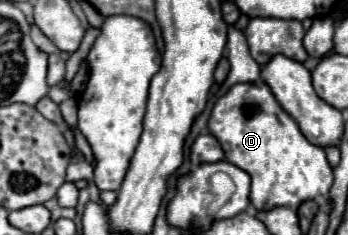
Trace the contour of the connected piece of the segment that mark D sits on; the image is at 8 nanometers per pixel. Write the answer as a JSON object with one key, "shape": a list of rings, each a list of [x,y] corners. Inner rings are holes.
{"shape":[[[264,80],[232,86],[216,102],[216,106],[212,110],[212,118],[208,122],[208,128],[222,144],[226,160],[250,174],[250,178],[252,178],[250,200],[254,204],[254,208],[270,210],[274,206],[300,206],[304,200],[328,196],[328,190],[332,186],[332,168],[326,160],[324,148],[314,146],[306,140],[306,136],[300,132],[298,124],[276,102],[276,98],[272,96],[272,92]]]}

